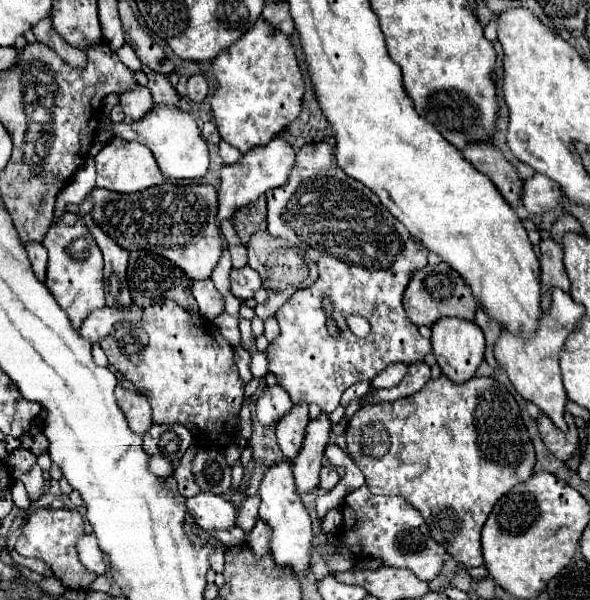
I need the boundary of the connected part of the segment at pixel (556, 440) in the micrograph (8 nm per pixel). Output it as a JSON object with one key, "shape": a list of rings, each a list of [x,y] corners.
{"shape":[[[541,416],[537,420],[537,426],[539,426],[539,432],[541,432],[541,438],[543,438],[543,444],[559,458],[559,460],[569,460],[571,454],[567,452],[567,434],[563,434],[559,428],[555,428],[555,424],[547,418],[547,416]]]}

